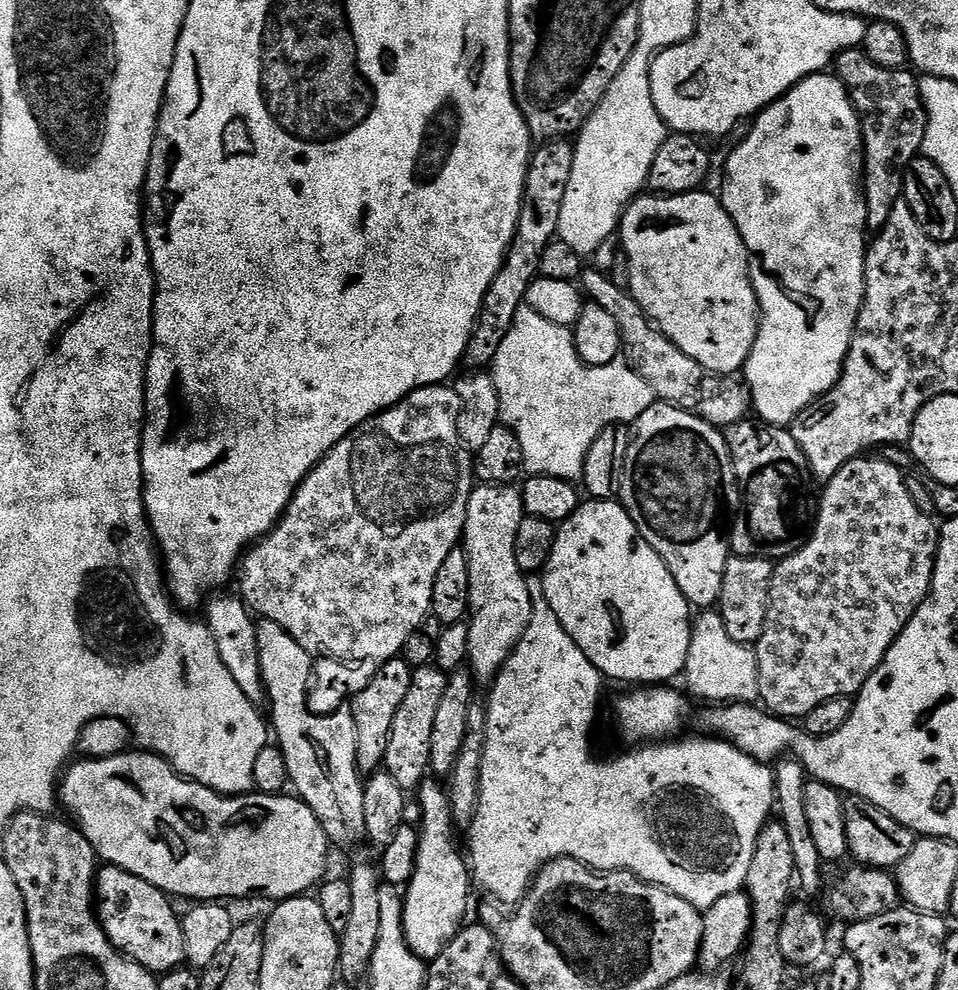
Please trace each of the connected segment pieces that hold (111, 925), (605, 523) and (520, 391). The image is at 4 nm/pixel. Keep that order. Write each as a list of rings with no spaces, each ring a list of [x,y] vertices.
[[[104,866],[96,874],[94,900],[104,932],[123,956],[130,957],[153,974],[171,972],[185,963],[184,926],[165,892],[126,870]]]
[[[585,499],[580,507],[574,510],[574,514],[570,514],[570,518],[566,518],[559,524],[554,538],[554,550],[550,550],[550,558],[544,567],[542,579],[546,602],[550,606],[550,610],[554,610],[554,614],[558,614],[558,622],[562,622],[562,630],[566,630],[566,634],[570,634],[570,638],[574,638],[574,642],[578,642],[582,654],[586,654],[586,658],[590,658],[590,662],[594,662],[594,666],[600,671],[601,676],[609,681],[625,680],[628,686],[664,686],[672,682],[676,675],[679,677],[683,673],[686,666],[686,654],[690,650],[693,609],[682,594],[682,590],[678,590],[678,582],[674,582],[666,562],[652,549],[650,542],[646,542],[646,538],[642,538],[638,526],[630,518],[630,514],[619,499]]]
[[[521,306],[514,314],[514,322],[498,346],[498,354],[490,365],[492,381],[498,390],[500,403],[500,424],[509,428],[522,446],[524,470],[528,476],[549,476],[573,482],[584,475],[586,454],[594,446],[594,438],[612,424],[631,425],[640,419],[643,412],[657,403],[654,390],[627,362],[606,366],[590,366],[578,354],[573,329],[554,326],[542,318],[534,309]]]

